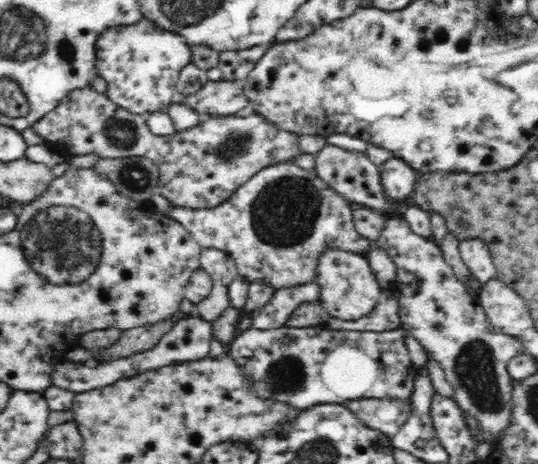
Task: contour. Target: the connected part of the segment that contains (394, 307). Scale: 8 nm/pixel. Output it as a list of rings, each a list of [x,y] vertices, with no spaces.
[[[383,291],[376,309],[357,319],[357,321],[346,321],[330,317],[328,320],[329,327],[337,330],[359,330],[359,331],[385,331],[401,328],[399,318],[399,304],[394,298],[391,298]]]

